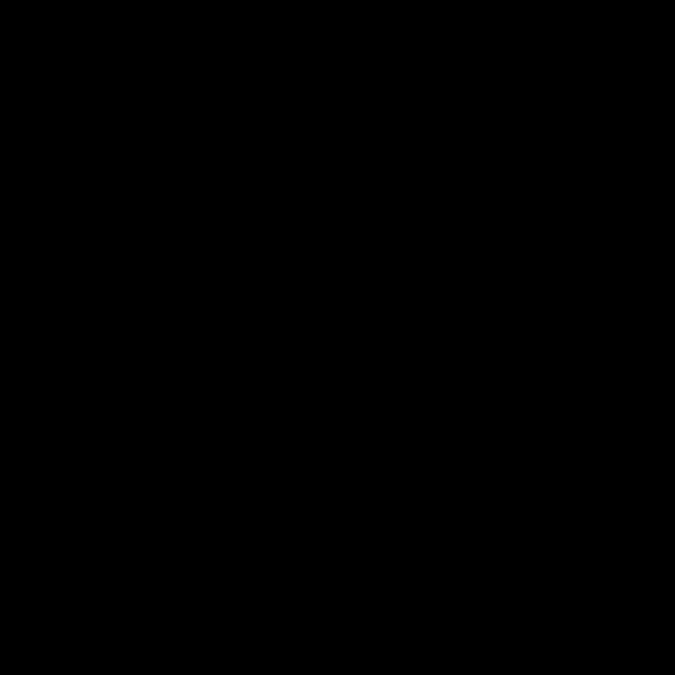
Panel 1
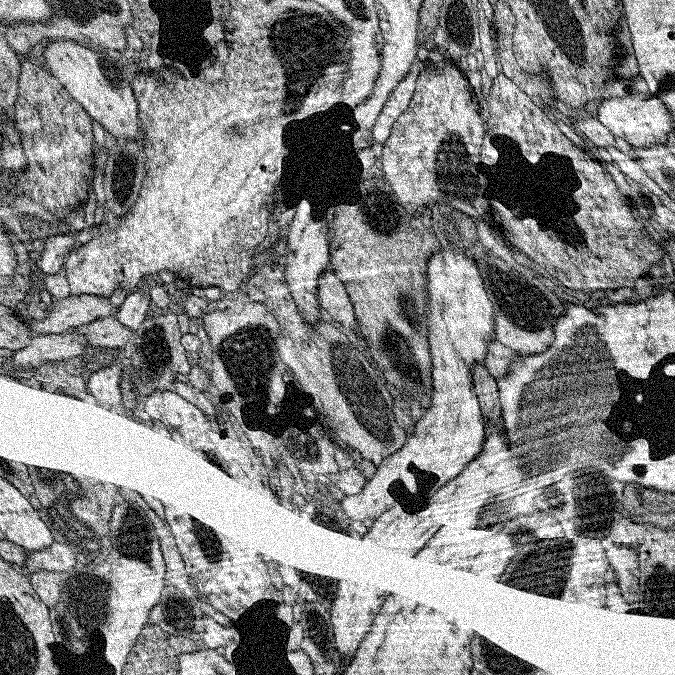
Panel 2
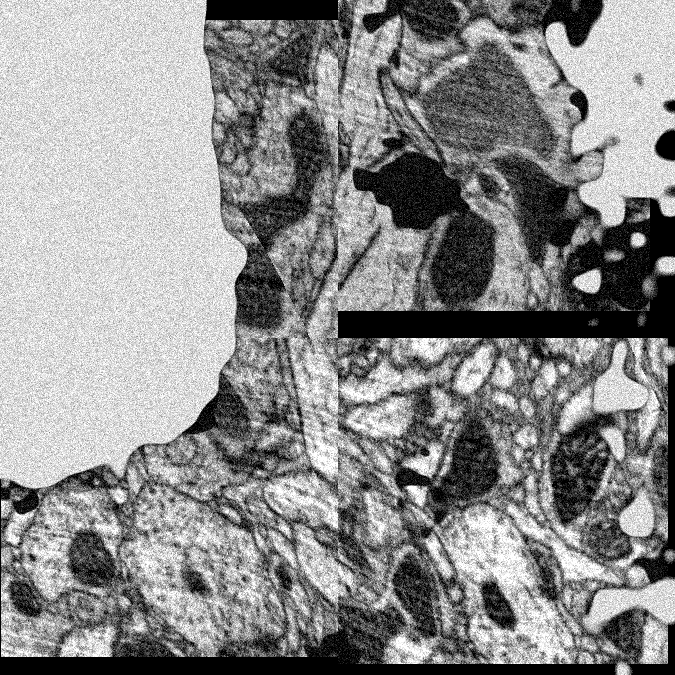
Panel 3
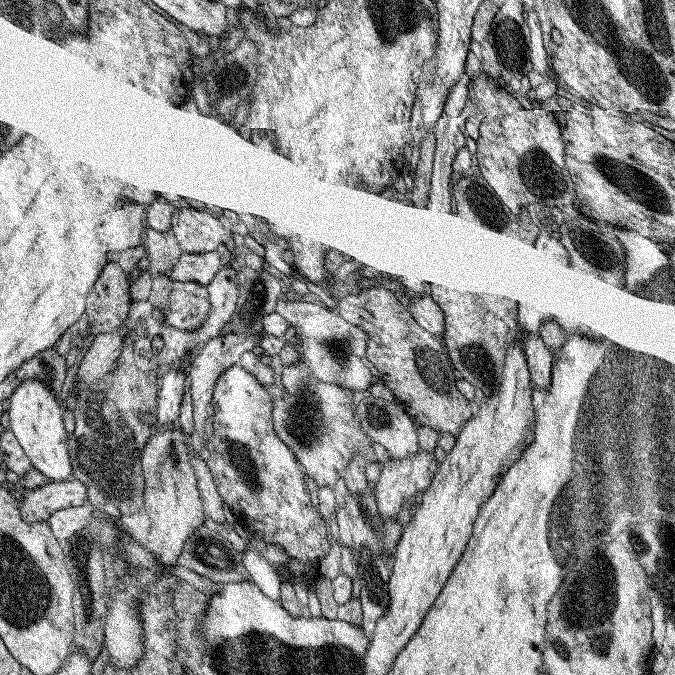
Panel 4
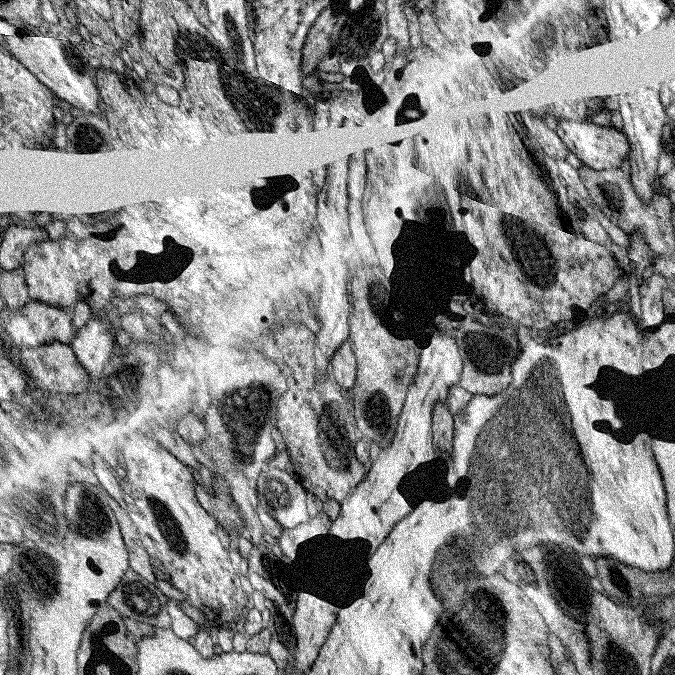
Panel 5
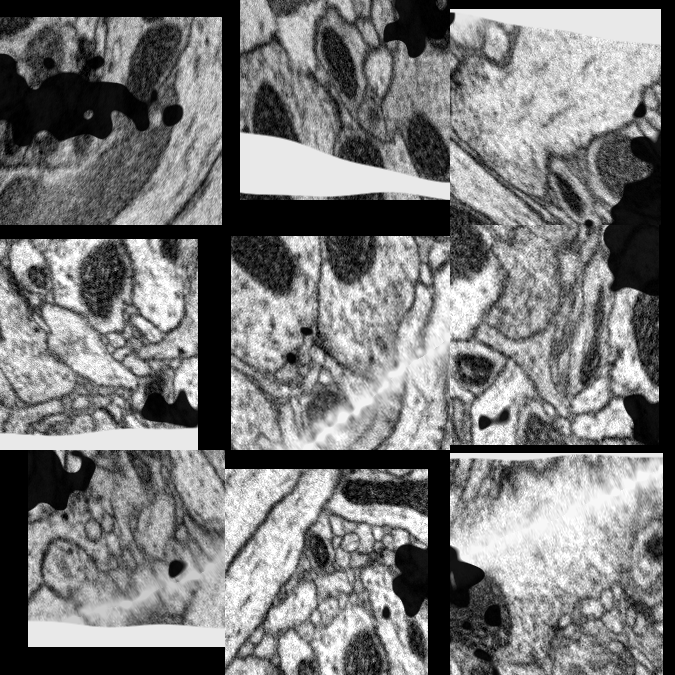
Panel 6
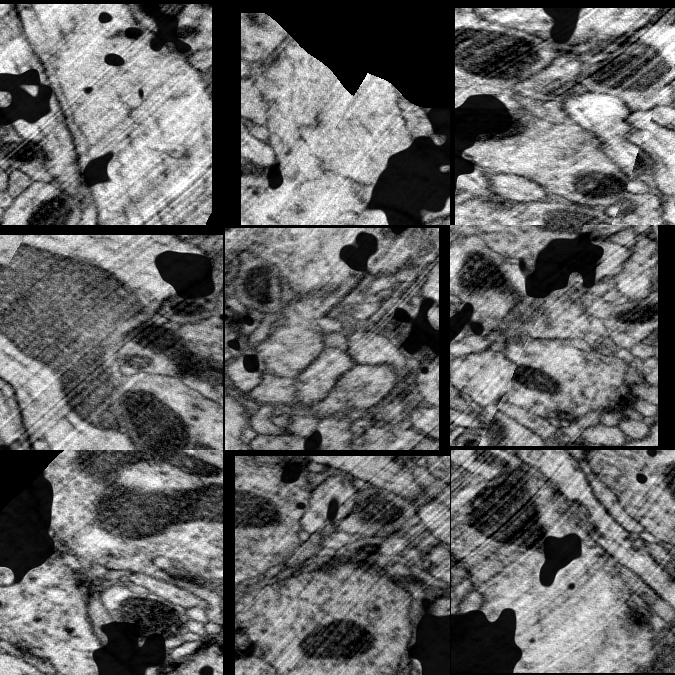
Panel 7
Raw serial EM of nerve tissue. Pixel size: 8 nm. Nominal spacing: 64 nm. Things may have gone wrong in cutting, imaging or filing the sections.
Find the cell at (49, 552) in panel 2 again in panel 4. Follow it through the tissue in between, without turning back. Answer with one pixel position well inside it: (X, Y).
(39, 504)

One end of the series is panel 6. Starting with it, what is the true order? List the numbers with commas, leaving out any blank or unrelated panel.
6, 4, 7, 5, 2, 3

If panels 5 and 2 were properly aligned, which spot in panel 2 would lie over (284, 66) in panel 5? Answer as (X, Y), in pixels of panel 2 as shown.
(409, 26)

